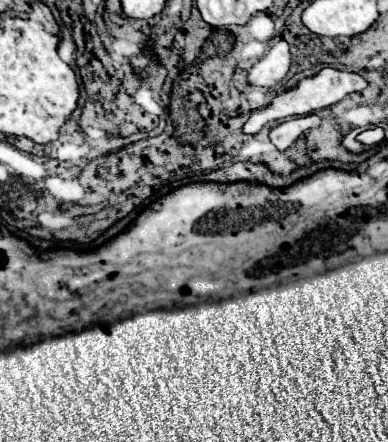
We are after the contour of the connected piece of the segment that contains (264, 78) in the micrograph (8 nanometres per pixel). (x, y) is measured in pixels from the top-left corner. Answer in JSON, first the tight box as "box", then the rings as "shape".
{"box":[249,41,291,89],"shape":[[[279,41],[251,67],[249,79],[259,87],[273,89],[283,79],[287,79],[289,65],[291,65],[289,44],[286,41]]]}

